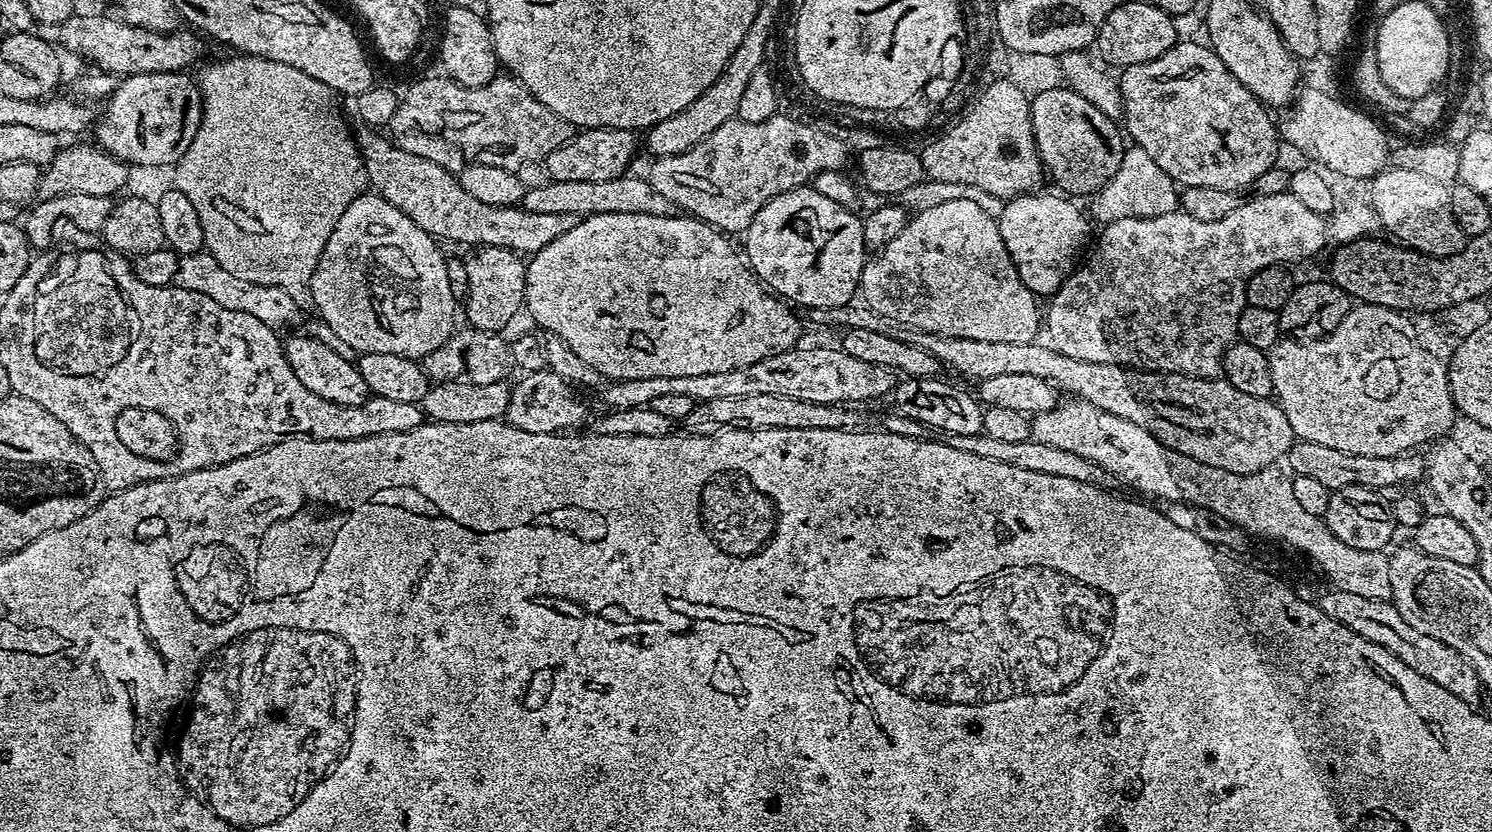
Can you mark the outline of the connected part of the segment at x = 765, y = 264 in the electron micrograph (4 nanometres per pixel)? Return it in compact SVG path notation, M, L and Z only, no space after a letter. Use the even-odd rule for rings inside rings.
M813 187L795 188L766 202L754 214L743 240L756 279L785 301L800 304L801 309L853 303L866 263L861 217L824 198Z

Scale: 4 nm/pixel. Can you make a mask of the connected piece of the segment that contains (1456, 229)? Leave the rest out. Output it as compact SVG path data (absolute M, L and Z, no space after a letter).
M1385 167L1371 181L1372 206L1379 227L1403 247L1421 252L1423 256L1452 256L1460 252L1466 243L1464 231L1454 222L1454 210L1450 210L1450 188L1442 182L1419 175L1417 171Z

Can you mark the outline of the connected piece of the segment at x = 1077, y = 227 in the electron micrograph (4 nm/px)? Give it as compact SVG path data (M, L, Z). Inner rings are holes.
M1040 195L1012 197L1003 205L1004 209L998 212L998 223L1002 242L1022 282L1037 297L1048 298L1076 271L1081 259L1080 251L1088 240L1089 217L1084 217L1072 205L1075 203L1063 195Z

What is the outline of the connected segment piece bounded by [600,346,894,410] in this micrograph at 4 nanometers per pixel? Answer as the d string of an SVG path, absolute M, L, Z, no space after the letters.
M797 346L782 354L770 354L762 362L738 366L738 370L722 370L718 374L690 374L678 378L630 378L605 383L600 400L608 410L647 408L662 394L686 394L688 398L712 405L722 398L743 398L749 394L779 394L782 398L802 398L802 402L843 404L856 406L859 400L876 400L893 391L894 373L890 366L876 366L874 362L858 362L839 346L832 348L804 348Z

